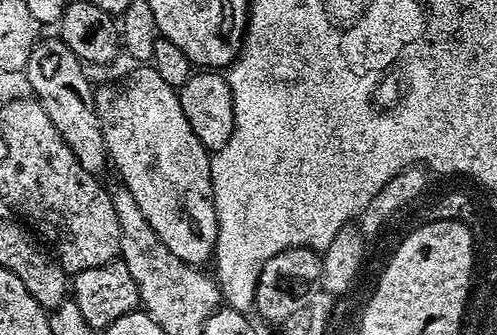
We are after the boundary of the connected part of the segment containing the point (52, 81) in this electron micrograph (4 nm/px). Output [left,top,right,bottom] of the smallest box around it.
[26,37,110,177]

